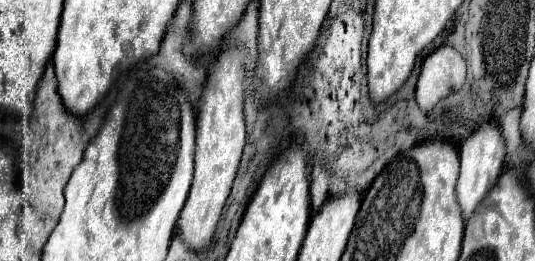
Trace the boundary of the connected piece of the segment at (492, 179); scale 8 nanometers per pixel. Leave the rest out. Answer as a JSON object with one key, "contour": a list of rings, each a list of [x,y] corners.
{"contour":[[[486,122],[482,124],[460,148],[460,176],[456,184],[456,196],[458,204],[462,208],[462,216],[468,220],[472,212],[478,208],[478,204],[484,200],[484,196],[490,192],[490,188],[498,182],[498,176],[504,172],[504,138],[500,134],[500,128]]]}

